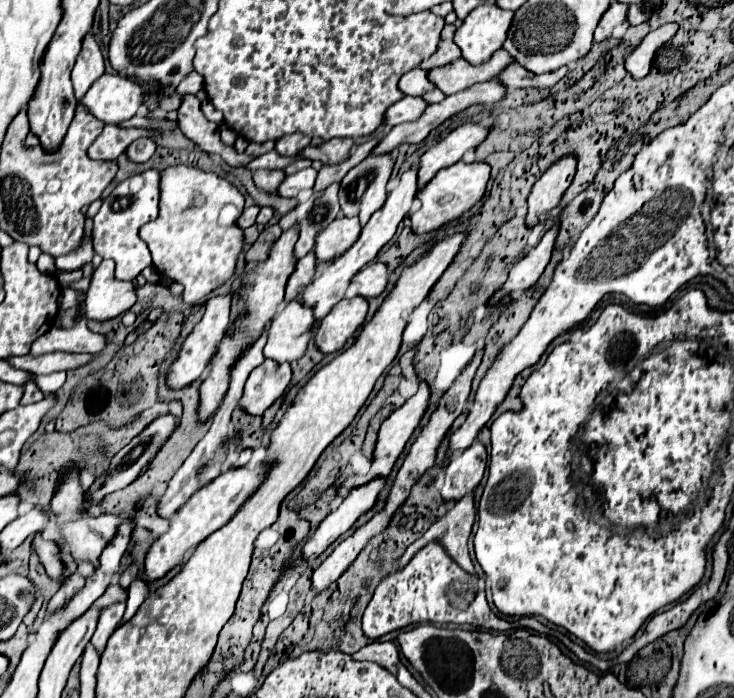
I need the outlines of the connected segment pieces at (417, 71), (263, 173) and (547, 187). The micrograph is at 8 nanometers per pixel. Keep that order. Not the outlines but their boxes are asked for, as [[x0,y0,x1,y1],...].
[[398,68,432,96],[252,170,284,192],[526,154,576,226]]

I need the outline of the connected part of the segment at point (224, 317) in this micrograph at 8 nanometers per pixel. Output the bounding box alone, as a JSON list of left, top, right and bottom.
[166,294,232,390]

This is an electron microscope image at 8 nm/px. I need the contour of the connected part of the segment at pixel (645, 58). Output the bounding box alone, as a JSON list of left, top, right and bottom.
[624,24,678,78]

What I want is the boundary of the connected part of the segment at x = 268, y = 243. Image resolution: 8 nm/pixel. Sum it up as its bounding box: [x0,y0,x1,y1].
[246,226,282,262]

